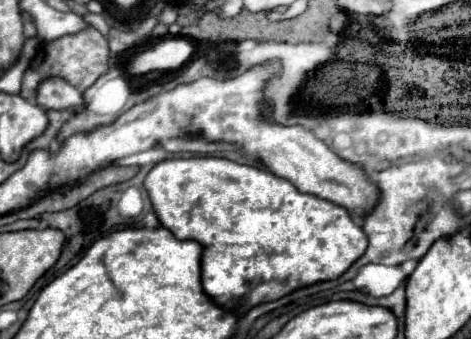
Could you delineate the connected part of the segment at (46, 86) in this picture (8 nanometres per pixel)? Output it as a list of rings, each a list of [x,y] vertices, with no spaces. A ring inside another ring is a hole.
[[[61,77],[43,79],[37,87],[35,101],[37,101],[37,105],[41,105],[45,109],[67,109],[67,107],[71,107],[73,111],[79,111],[85,107],[81,91],[77,87],[71,87]]]

